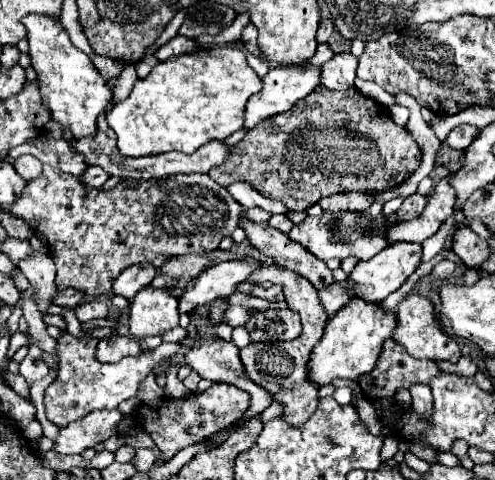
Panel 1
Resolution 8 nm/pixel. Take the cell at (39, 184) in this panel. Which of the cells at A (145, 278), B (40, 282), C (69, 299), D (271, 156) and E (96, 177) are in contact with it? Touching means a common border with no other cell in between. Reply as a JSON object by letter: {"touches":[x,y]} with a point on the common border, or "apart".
{"A":{"touches":[131,266]},"B":{"touches":[55,270]},"C":{"touches":[76,290]},"D":{"touches":[216,181]},"E":{"touches":[85,186]}}

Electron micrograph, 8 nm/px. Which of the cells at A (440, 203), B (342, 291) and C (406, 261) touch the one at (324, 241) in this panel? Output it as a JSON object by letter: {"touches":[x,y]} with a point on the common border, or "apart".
{"A":{"touches":[387,233]},"B":"apart","C":{"touches":[375,254]}}

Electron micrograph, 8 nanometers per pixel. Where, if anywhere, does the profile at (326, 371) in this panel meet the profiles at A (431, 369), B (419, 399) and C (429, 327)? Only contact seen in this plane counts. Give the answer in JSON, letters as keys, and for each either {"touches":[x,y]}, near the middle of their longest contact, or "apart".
{"A":{"touches":[376,361]},"B":"apart","C":{"touches":[396,324]}}

